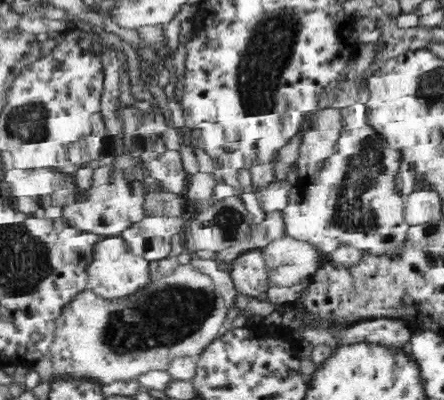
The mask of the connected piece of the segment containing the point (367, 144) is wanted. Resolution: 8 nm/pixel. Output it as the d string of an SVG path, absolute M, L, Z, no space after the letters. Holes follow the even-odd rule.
M350 99L349 106L341 104L338 108L341 113L341 136L337 138L335 152L323 161L321 168L316 172L314 177L307 179L306 181L295 181L294 186L291 187L288 205L283 210L280 210L281 217L283 217L283 234L300 241L311 243L317 250L334 257L345 256L347 254L353 256L360 253L366 253L369 255L375 254L375 256L378 257L396 257L398 254L401 254L401 248L404 248L405 240L407 240L409 224L403 220L404 197L395 192L396 188L395 184L393 184L394 174L397 174L397 172L395 172L395 170L397 170L397 162L393 162L393 154L391 154L393 150L385 148L385 144L383 144L381 136L379 136L379 134L375 134L375 131L365 123L364 109L359 104L353 104ZM347 244L349 244L349 246L355 246L355 248L359 248L359 250L369 250L369 252L351 252L353 248L339 248L339 246L347 246Z

